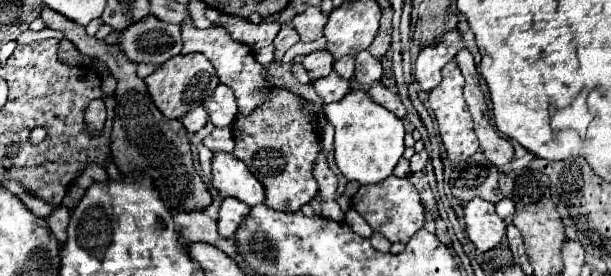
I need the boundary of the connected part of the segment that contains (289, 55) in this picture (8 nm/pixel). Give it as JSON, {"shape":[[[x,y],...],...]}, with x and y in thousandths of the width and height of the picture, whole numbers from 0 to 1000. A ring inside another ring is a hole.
{"shape":[[[530,134],[520,141],[520,149],[514,149],[514,156],[494,156],[494,149],[491,149],[491,156],[484,156],[481,170],[475,170],[475,178],[468,185],[462,228],[475,228],[484,199],[504,199],[504,192],[520,185],[520,178],[534,178],[534,141],[530,141]]]}

